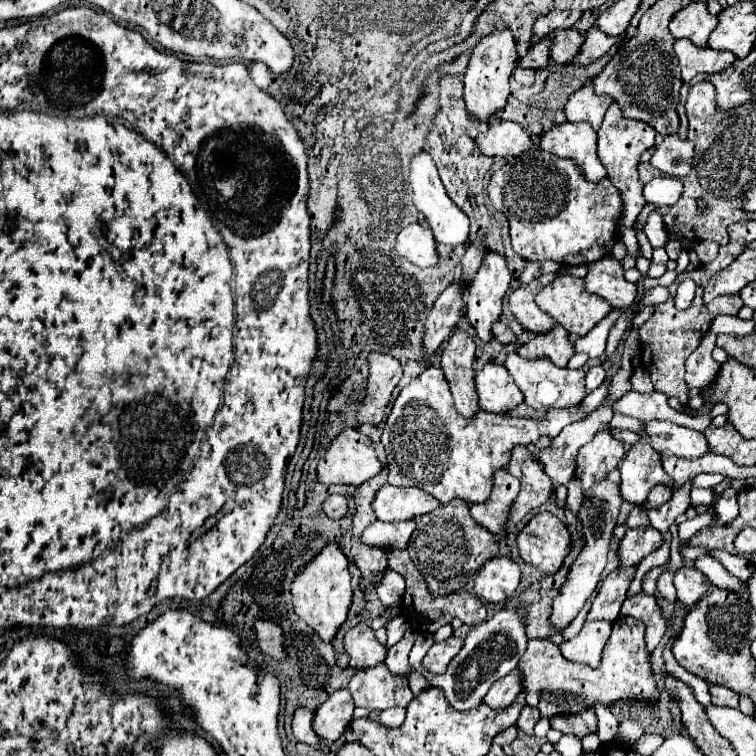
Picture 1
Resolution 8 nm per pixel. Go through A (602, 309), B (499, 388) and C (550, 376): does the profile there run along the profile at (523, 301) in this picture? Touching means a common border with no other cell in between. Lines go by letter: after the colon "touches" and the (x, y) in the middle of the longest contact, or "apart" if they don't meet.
A: touches (541, 308)
B: apart
C: apart

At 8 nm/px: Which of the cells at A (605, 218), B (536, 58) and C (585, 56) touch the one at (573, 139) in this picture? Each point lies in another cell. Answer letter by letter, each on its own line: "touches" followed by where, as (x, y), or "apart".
A: touches (573, 163)
B: apart
C: apart

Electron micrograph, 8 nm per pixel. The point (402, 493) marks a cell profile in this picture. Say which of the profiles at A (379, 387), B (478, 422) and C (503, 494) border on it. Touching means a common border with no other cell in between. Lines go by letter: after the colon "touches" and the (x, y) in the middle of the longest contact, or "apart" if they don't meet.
A: apart
B: touches (429, 493)
C: apart

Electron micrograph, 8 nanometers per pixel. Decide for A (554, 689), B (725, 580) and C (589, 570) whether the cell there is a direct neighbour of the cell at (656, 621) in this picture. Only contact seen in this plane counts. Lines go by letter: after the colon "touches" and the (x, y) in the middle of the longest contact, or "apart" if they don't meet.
A: touches (645, 629)
B: apart
C: apart

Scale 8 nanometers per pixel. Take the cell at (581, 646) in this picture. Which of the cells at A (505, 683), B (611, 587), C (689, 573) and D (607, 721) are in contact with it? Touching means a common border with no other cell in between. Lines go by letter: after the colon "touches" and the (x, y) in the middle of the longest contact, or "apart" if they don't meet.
A: apart
B: touches (599, 619)
C: apart
D: apart

